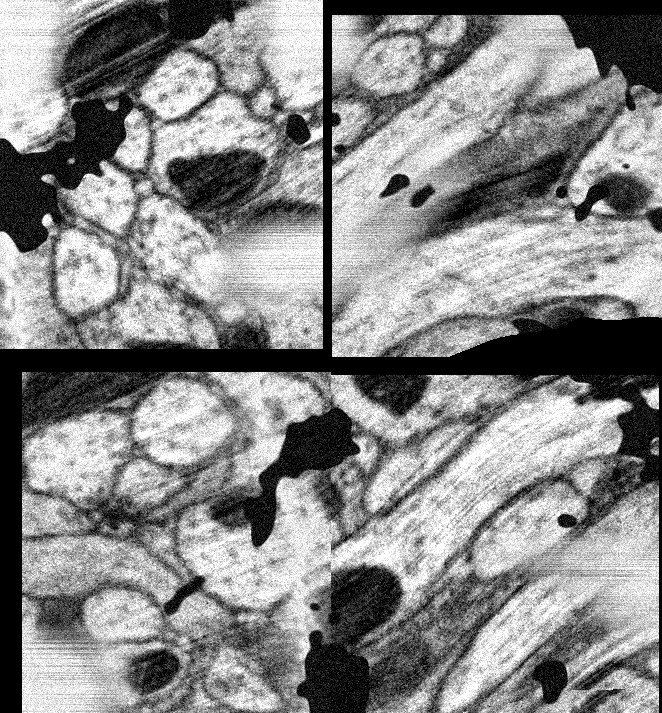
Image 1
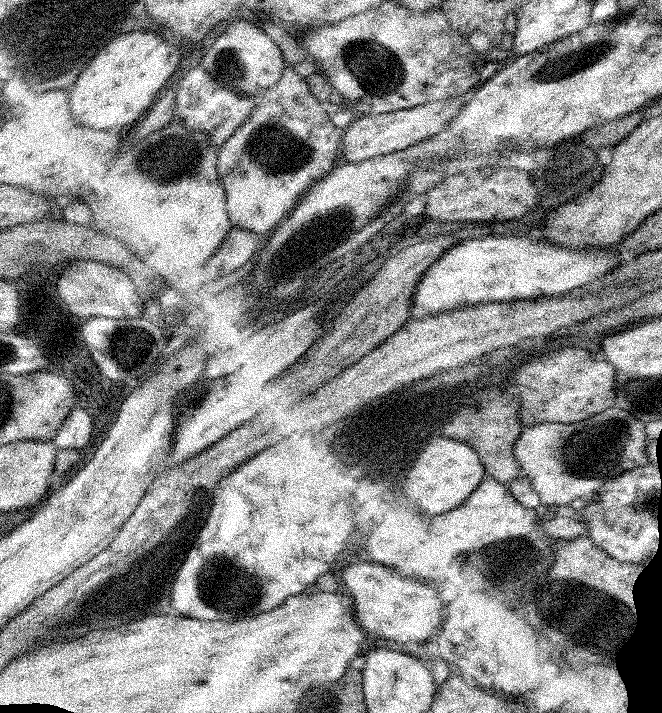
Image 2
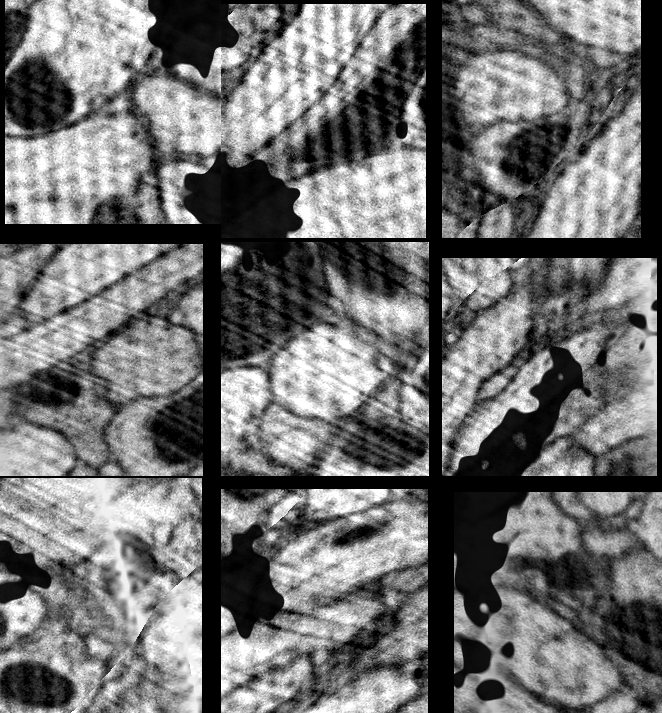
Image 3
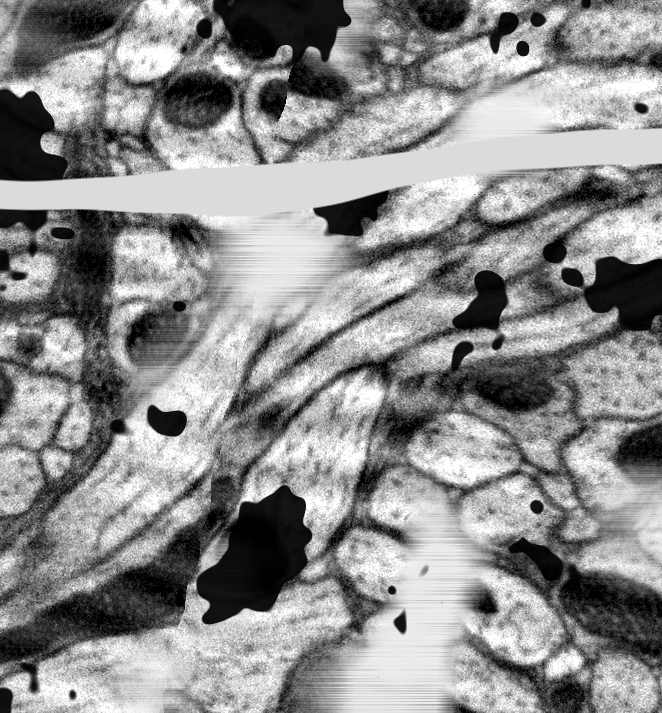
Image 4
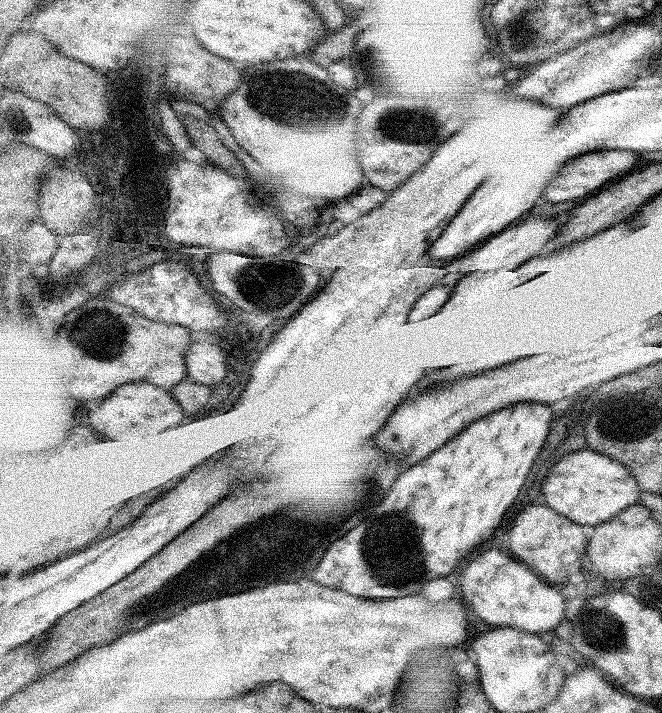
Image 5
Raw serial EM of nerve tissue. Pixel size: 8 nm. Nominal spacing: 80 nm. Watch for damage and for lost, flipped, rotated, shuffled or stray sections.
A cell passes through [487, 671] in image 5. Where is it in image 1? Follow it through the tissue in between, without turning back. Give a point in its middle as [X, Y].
[89, 273]

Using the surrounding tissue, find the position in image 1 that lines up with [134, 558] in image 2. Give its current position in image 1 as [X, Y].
[523, 155]

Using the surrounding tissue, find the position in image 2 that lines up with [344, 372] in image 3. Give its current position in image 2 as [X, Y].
[138, 77]

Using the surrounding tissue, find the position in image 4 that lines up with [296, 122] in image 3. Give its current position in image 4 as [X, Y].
[85, 579]

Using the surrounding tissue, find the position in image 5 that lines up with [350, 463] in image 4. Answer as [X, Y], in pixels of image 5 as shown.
[501, 495]

